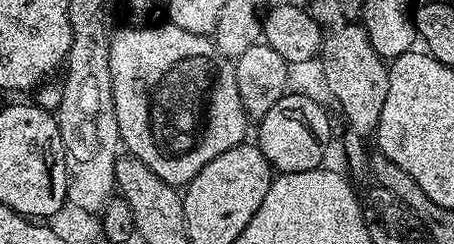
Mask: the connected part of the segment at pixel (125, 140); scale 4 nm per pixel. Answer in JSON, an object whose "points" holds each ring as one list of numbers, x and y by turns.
{"points":[[163,24,120,29,109,36,110,83,123,148,150,167,159,179,175,187,184,187,210,159,218,159,222,151,230,151,230,147,245,140,244,132,250,118,238,95,235,64,221,53,217,42,205,35,182,31,177,25]]}

